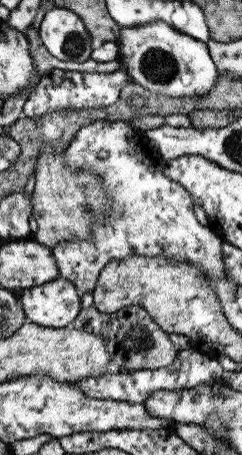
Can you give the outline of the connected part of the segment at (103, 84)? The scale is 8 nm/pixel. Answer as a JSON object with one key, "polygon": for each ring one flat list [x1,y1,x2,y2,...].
{"polygon":[[53,69,40,76,37,86,27,98,23,112,26,117,43,117,60,108,103,109,116,104,121,91,131,81,125,70,103,74,102,72,75,72]]}

